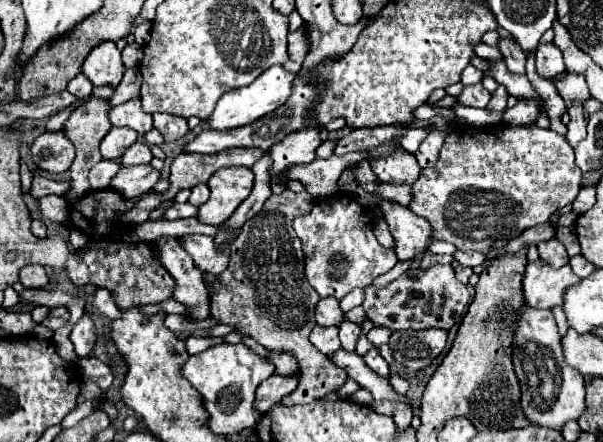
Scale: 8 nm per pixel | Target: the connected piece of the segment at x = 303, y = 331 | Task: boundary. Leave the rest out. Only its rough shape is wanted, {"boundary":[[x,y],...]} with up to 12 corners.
{"boundary":[[309,192],[271,194],[211,282],[211,318],[291,350],[305,404],[347,382],[309,342],[321,300],[295,216]]}

